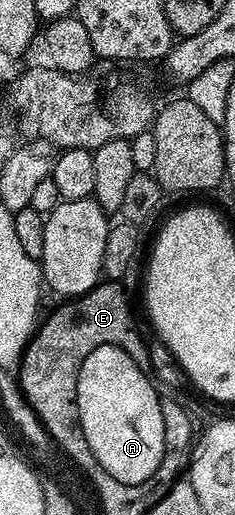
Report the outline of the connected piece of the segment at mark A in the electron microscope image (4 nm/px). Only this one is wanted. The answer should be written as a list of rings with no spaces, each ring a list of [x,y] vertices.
[[[115,343],[93,349],[79,369],[77,399],[83,433],[86,434],[87,443],[106,475],[120,483],[148,483],[149,478],[159,469],[161,458],[165,455],[163,399],[157,396],[153,385],[155,386],[154,380],[141,371],[138,360],[129,356]]]

